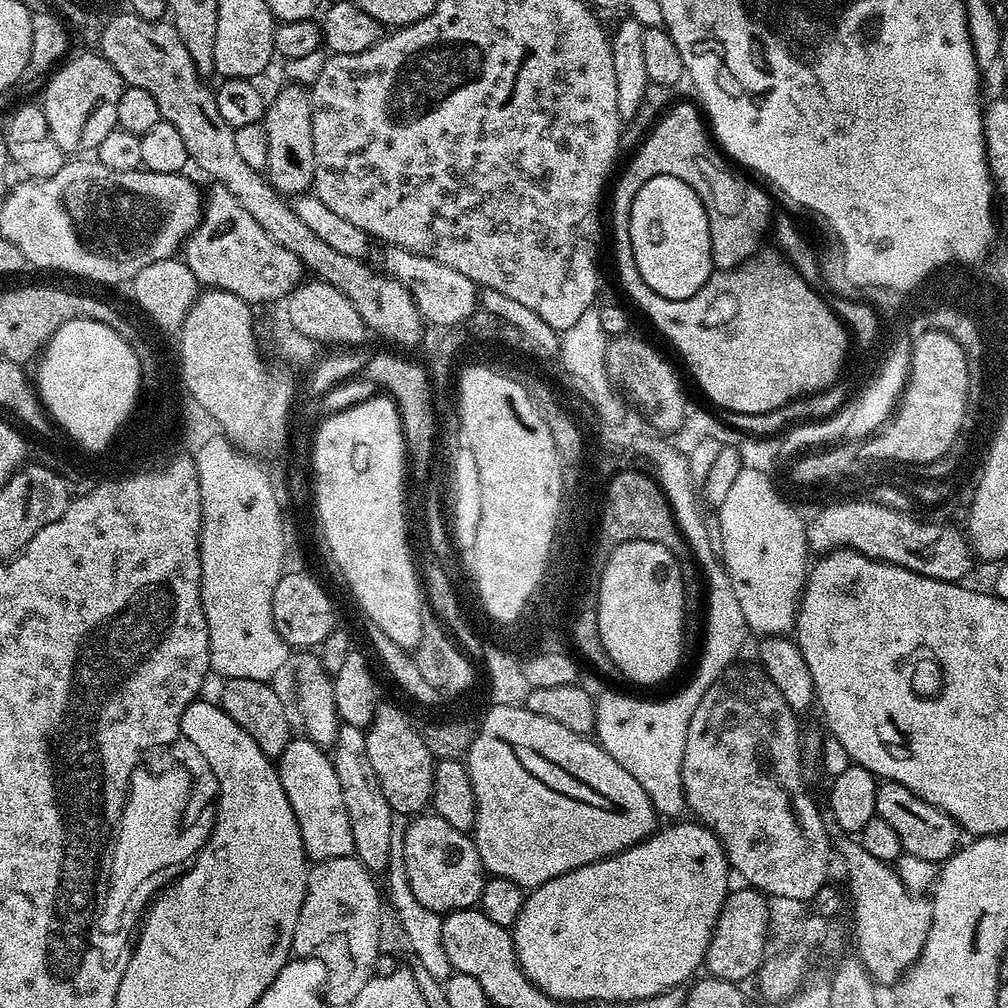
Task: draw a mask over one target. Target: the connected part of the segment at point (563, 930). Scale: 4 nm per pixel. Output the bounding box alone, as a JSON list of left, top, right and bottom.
[510,822,730,1000]

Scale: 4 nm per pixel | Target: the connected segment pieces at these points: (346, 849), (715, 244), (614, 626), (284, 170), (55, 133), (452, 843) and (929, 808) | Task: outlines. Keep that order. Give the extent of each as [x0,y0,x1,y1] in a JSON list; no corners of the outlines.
[[278,738,356,861],[682,143,774,270],[597,540,684,684],[262,84,314,198],[42,52,125,154],[405,814,486,914],[876,780,962,865]]

